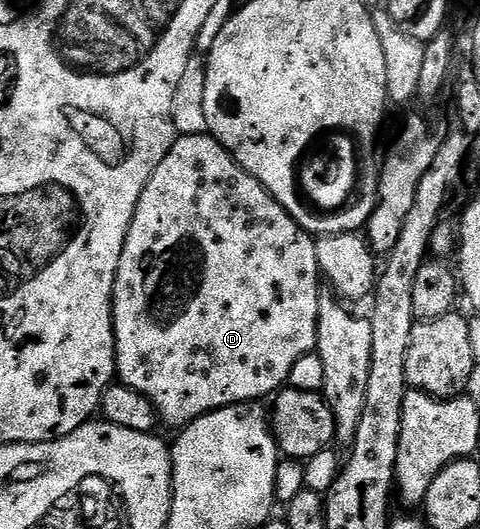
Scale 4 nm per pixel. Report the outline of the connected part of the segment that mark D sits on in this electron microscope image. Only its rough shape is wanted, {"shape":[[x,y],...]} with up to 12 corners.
{"shape":[[216,138],[147,180],[116,377],[184,428],[317,349],[314,235]]}

